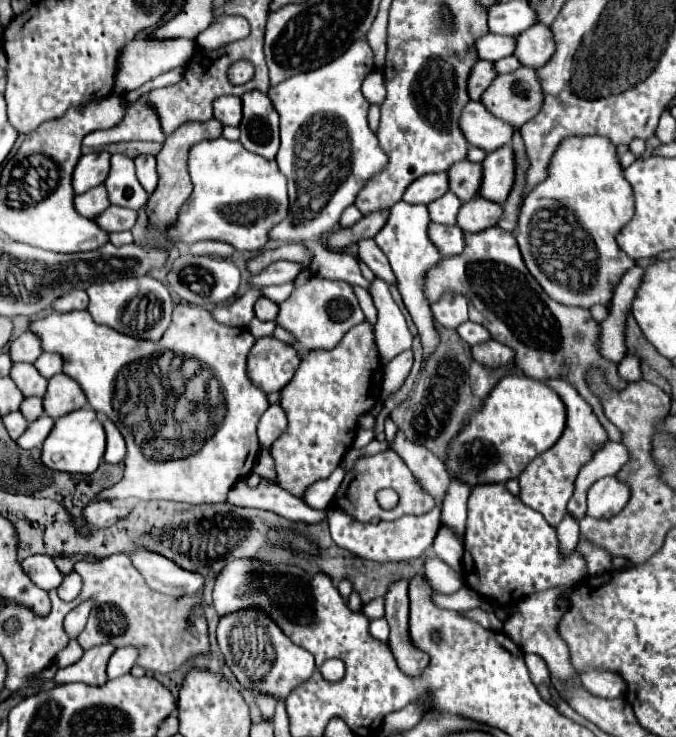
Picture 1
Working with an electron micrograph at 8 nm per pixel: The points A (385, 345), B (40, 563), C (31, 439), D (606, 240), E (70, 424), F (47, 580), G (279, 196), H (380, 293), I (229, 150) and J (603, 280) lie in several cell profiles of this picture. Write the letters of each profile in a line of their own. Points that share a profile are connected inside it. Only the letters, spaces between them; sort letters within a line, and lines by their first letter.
A H
B F
C
D J
E
G I

